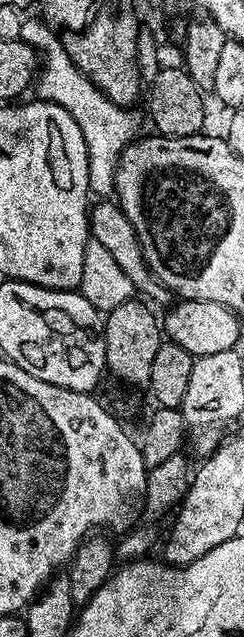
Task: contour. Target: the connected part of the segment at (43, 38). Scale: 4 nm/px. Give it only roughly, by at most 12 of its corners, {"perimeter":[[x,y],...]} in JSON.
{"perimeter":[[44,19],[19,37],[39,56],[36,98],[67,109],[87,145],[90,192],[112,196],[136,110],[112,103]]}

